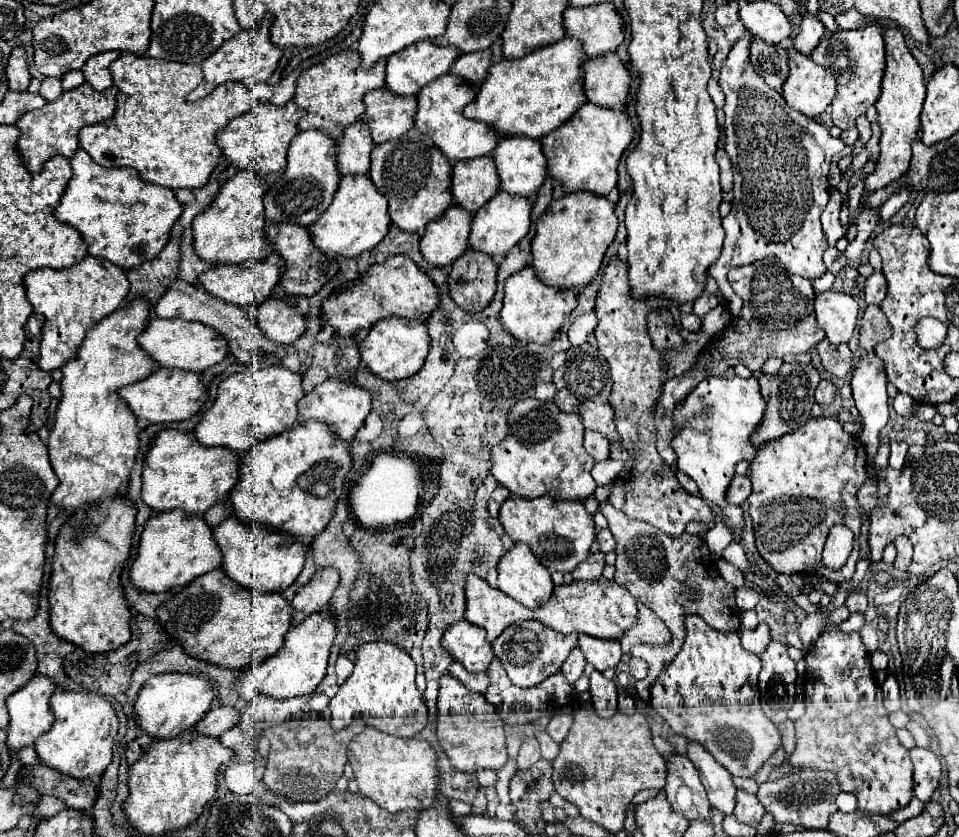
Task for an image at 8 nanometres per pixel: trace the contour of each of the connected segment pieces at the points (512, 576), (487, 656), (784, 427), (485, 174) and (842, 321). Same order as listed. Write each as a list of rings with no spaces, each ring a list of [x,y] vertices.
[[[515,543],[509,551],[505,551],[497,563],[497,571],[499,589],[529,609],[547,603],[555,587],[551,573],[531,553],[527,543]]]
[[[465,619],[447,627],[441,645],[471,673],[485,671],[493,659],[493,649],[485,639],[485,631]]]
[[[797,361],[793,363],[783,363],[783,367],[779,369],[777,375],[763,375],[759,379],[761,385],[761,395],[767,403],[765,407],[765,415],[763,421],[757,425],[757,429],[751,435],[751,443],[755,449],[761,447],[763,441],[767,439],[779,439],[781,435],[787,435],[795,429],[799,429],[799,425],[807,423],[807,419],[811,417],[811,407],[813,407],[813,391],[819,383],[819,373],[815,371],[815,367],[809,365],[801,365]]]
[[[479,157],[471,161],[457,161],[451,171],[451,195],[455,205],[463,207],[471,215],[479,211],[495,193],[499,191],[499,175],[495,175],[495,163],[491,163],[491,157]]]
[[[823,291],[815,297],[815,315],[819,327],[833,345],[847,343],[857,323],[857,301],[843,291]]]

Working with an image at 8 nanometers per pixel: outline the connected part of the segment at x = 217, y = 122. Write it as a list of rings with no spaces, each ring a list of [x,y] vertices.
[[[123,53],[119,59],[115,59],[109,65],[109,71],[111,71],[113,83],[119,89],[119,95],[117,95],[119,125],[117,125],[117,119],[111,117],[107,121],[83,127],[79,131],[81,147],[93,157],[95,163],[103,167],[131,167],[145,181],[161,185],[161,187],[169,187],[169,189],[203,187],[221,155],[215,143],[215,133],[223,129],[233,117],[239,117],[247,113],[249,109],[253,109],[253,105],[257,105],[257,97],[243,83],[223,83],[205,99],[187,103],[185,97],[203,79],[199,65],[187,65],[177,61],[163,61],[163,59],[151,59],[145,55],[139,57],[133,53]]]

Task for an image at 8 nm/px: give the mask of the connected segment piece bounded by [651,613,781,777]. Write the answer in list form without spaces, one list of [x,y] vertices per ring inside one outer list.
[[[685,615],[685,643],[651,685],[651,705],[675,733],[697,739],[733,777],[753,777],[777,751],[781,733],[761,711],[757,675],[761,659],[745,651],[737,631],[717,631],[699,615]]]

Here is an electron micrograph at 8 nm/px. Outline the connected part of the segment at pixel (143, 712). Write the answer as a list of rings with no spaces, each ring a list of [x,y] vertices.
[[[155,675],[143,685],[135,701],[137,727],[157,739],[175,739],[203,719],[213,699],[217,699],[217,687],[209,679],[199,675]]]

